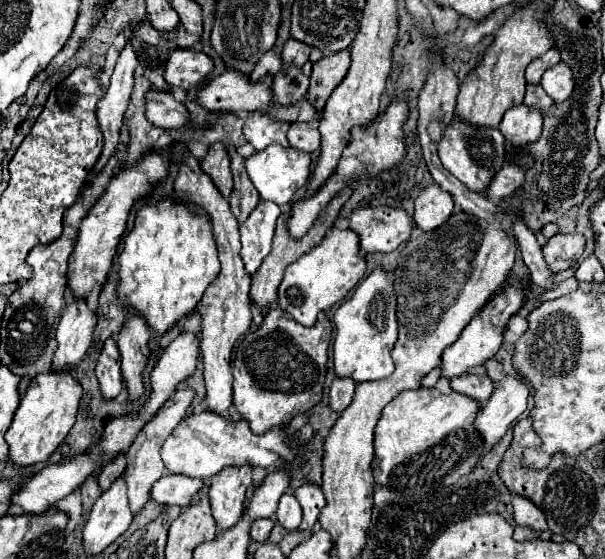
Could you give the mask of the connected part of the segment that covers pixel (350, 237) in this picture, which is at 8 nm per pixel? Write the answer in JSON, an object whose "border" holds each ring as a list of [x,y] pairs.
{"border":[[[332,228],[312,252],[288,266],[284,280],[278,288],[278,306],[284,312],[292,314],[292,318],[302,326],[314,326],[318,314],[344,300],[346,294],[364,278],[364,274],[366,262],[364,256],[360,256],[356,234],[352,230]]]}

